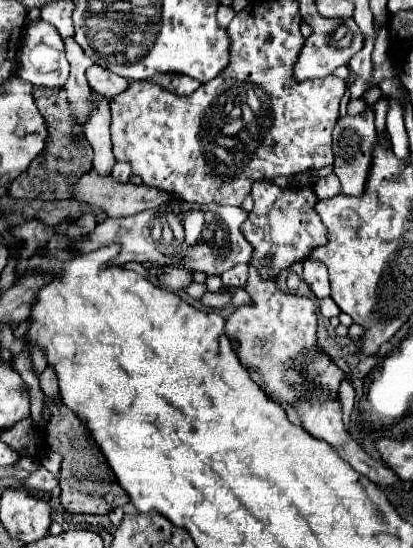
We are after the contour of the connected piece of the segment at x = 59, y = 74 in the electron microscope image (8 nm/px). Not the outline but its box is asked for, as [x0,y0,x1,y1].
[17,19,69,87]

